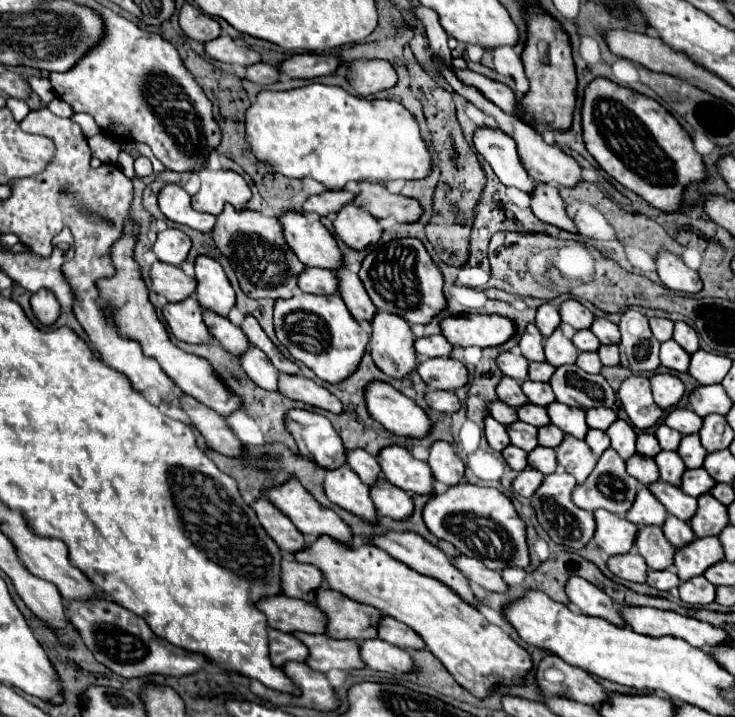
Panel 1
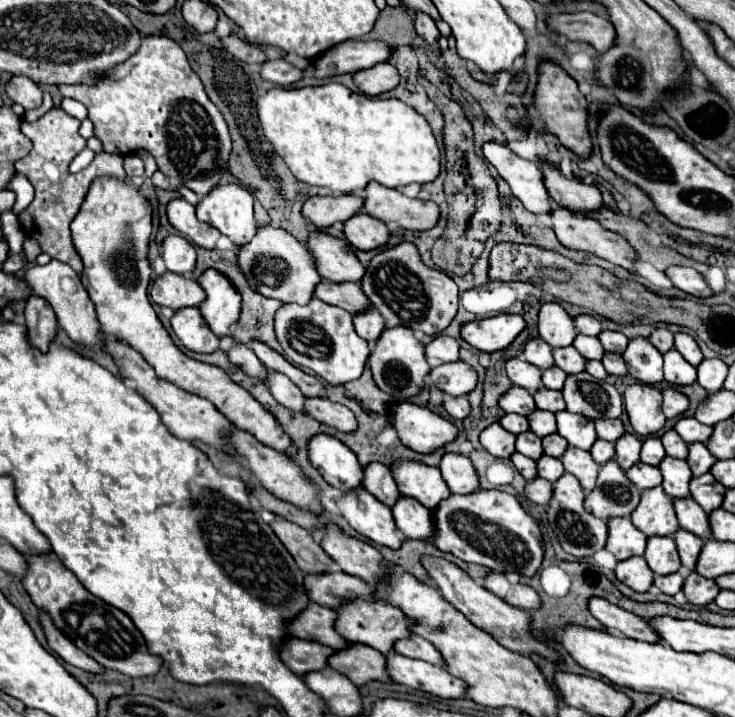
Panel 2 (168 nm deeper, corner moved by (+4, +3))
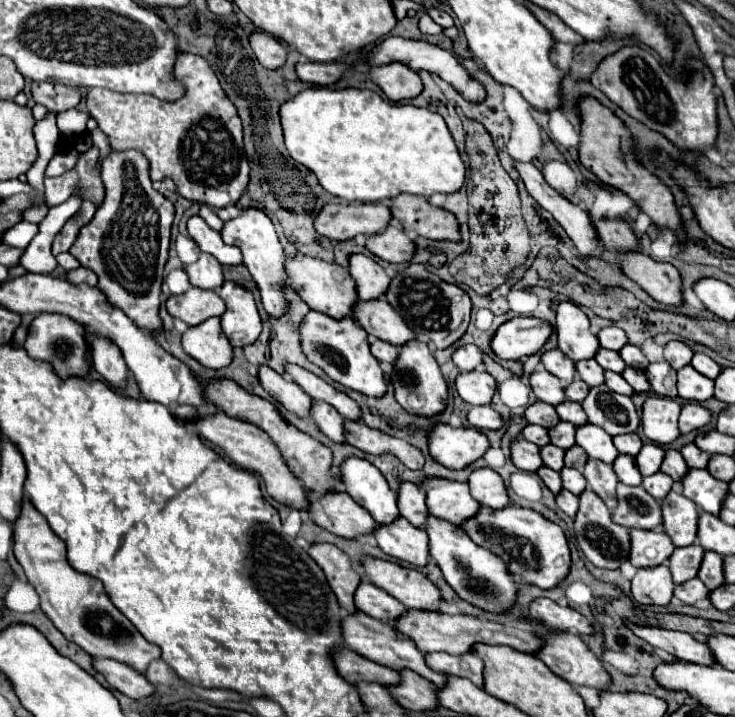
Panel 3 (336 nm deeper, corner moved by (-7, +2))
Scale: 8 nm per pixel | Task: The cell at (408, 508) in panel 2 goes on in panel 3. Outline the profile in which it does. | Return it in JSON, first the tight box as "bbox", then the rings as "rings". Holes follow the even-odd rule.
{"bbox":[425,517,519,615],"rings":[[[429,517],[425,531],[429,535],[431,559],[439,565],[445,581],[463,601],[483,611],[499,613],[499,615],[507,613],[515,605],[519,585],[509,573],[505,561],[501,561],[489,549],[483,549],[477,543],[473,543],[471,537],[461,527],[451,525],[449,521],[439,521],[437,517]]]}

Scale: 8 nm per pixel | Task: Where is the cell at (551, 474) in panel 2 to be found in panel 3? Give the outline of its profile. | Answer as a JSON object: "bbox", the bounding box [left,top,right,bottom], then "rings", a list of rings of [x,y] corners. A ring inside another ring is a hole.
{"bbox":[561,467,587,495],"rings":[[[565,467],[563,473],[561,473],[561,477],[563,477],[563,487],[567,491],[571,491],[573,495],[581,495],[587,489],[587,481],[585,481],[583,473],[577,471],[577,469],[567,469]]]}

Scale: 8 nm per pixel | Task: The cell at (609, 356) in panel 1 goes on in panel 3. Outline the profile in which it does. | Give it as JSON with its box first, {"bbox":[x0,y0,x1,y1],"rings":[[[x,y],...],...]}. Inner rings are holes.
{"bbox":[623,367,651,393],"rings":[[[627,367],[627,369],[623,371],[623,379],[625,379],[637,393],[651,393],[651,385],[649,385],[649,381],[647,381],[647,377],[645,377],[643,371],[637,371],[637,369]]]}

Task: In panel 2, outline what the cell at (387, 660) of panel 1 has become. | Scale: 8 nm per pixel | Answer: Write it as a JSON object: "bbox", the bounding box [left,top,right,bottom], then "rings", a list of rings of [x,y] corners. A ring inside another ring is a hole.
{"bbox":[386,654,466,698],"rings":[[[402,654],[386,656],[386,672],[394,682],[420,688],[440,698],[462,698],[466,696],[464,682],[448,676],[444,668],[428,664],[424,660],[412,660]]]}

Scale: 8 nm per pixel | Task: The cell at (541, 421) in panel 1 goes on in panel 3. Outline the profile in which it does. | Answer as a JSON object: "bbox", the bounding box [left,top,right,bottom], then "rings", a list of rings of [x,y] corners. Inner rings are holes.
{"bbox":[549,421,575,449],"rings":[[[561,421],[559,425],[555,425],[555,429],[549,431],[551,443],[561,447],[561,449],[571,449],[575,445],[575,425],[567,425],[565,421]]]}

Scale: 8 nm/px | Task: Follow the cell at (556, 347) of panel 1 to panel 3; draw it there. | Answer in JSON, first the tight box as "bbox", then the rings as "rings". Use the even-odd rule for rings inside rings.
{"bbox":[577,359,605,387],"rings":[[[591,359],[591,361],[577,361],[577,373],[589,387],[597,387],[597,385],[605,383],[603,369],[599,369],[599,363],[595,359]]]}

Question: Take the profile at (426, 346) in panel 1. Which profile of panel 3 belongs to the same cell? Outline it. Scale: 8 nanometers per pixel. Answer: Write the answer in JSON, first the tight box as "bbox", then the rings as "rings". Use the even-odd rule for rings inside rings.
{"bbox":[453,345,483,371],"rings":[[[465,345],[465,347],[459,347],[453,353],[453,363],[461,371],[473,371],[473,369],[477,369],[483,363],[483,353],[475,345]]]}

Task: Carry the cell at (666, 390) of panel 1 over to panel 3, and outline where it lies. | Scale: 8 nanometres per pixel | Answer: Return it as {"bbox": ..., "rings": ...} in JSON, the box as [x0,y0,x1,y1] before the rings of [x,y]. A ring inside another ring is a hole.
{"bbox":[679,403,713,435],"rings":[[[685,403],[681,409],[681,415],[679,415],[679,431],[683,435],[691,433],[691,431],[699,431],[711,423],[711,417],[713,417],[713,413],[709,409],[705,409],[703,405]]]}

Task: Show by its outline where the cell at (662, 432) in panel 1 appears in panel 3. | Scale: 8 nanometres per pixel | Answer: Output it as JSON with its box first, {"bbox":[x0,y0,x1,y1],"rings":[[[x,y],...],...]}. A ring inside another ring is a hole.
{"bbox":[681,445,711,469],"rings":[[[685,445],[683,449],[681,449],[681,455],[685,457],[685,461],[687,461],[687,465],[691,467],[691,469],[705,469],[707,467],[707,463],[709,463],[709,457],[711,455],[707,455],[707,453],[703,453],[697,445]]]}

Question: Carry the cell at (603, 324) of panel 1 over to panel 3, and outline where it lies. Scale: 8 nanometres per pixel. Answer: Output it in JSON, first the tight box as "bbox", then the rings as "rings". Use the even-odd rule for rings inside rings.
{"bbox":[621,345,649,371],"rings":[[[625,345],[625,349],[621,351],[621,357],[629,367],[635,367],[639,371],[645,371],[649,367],[649,359],[635,345]]]}

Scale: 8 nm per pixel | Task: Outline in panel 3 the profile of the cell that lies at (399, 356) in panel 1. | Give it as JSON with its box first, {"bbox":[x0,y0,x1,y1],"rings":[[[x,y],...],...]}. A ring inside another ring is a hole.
{"bbox":[391,339,449,417],"rings":[[[419,339],[411,341],[411,345],[403,345],[403,349],[395,361],[395,369],[391,373],[391,385],[395,389],[395,399],[411,415],[435,417],[435,415],[445,411],[447,397],[449,397],[447,395],[447,383],[441,375],[441,369],[437,365],[435,357],[427,349],[427,345]]]}

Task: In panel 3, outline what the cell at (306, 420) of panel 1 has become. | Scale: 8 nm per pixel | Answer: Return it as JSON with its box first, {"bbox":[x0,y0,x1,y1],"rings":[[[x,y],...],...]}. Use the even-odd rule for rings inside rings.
{"bbox":[341,457,399,525],"rings":[[[349,457],[341,465],[345,491],[355,503],[371,513],[379,525],[389,525],[399,517],[397,495],[389,489],[387,479],[369,461]]]}

